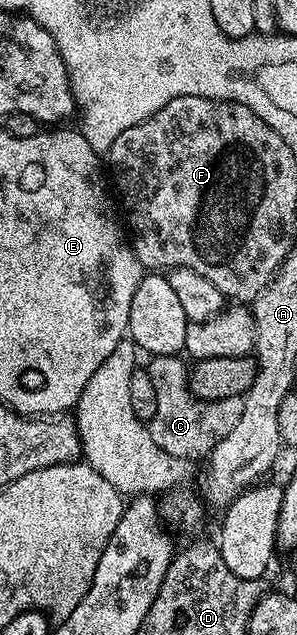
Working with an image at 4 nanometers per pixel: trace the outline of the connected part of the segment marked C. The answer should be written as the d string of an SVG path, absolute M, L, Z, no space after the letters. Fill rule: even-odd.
M156 354L150 359L151 366L146 367L147 374L153 380L153 388L157 388L157 412L151 418L149 429L153 440L157 440L157 444L161 448L165 448L165 452L169 452L169 456L188 460L206 459L212 448L222 438L229 436L229 432L233 432L233 424L237 424L243 411L243 399L225 398L216 402L202 402L201 399L194 398L187 387L188 363L183 363L181 359L182 357L173 354Z

